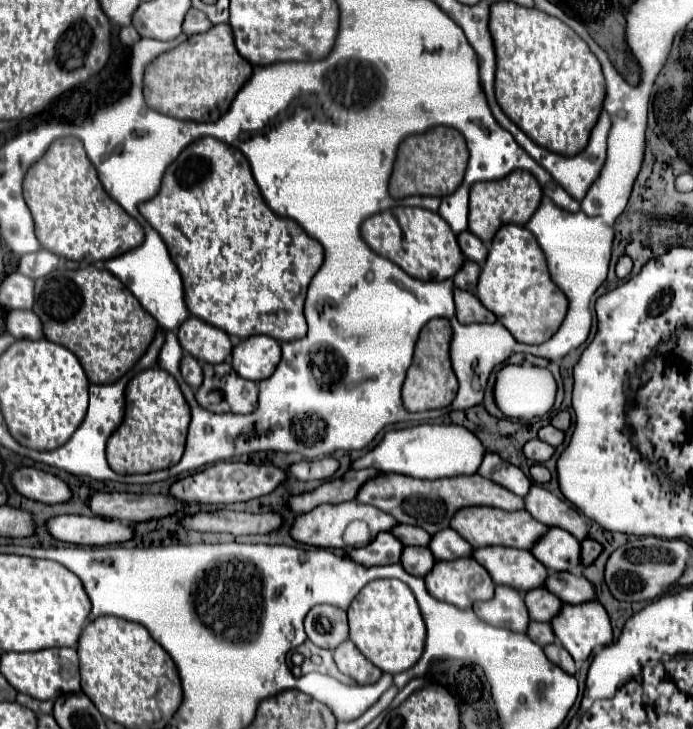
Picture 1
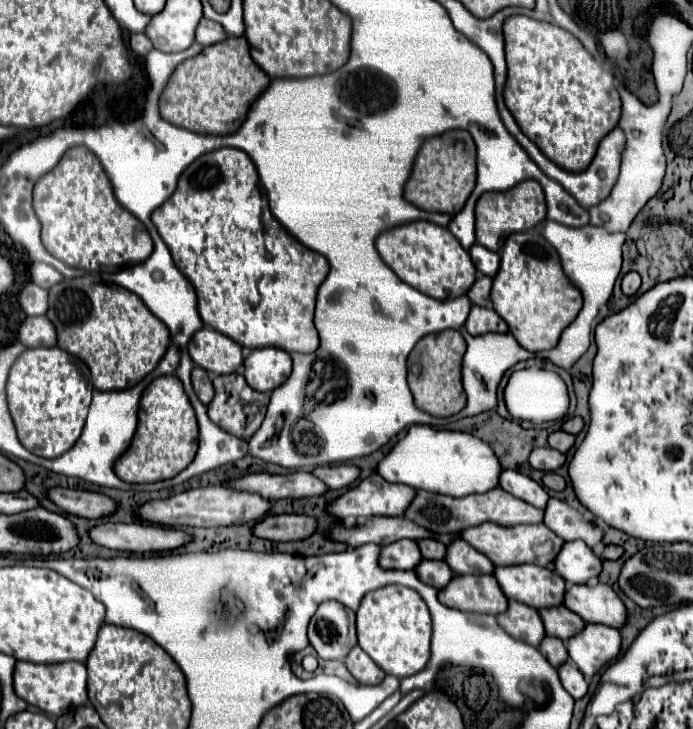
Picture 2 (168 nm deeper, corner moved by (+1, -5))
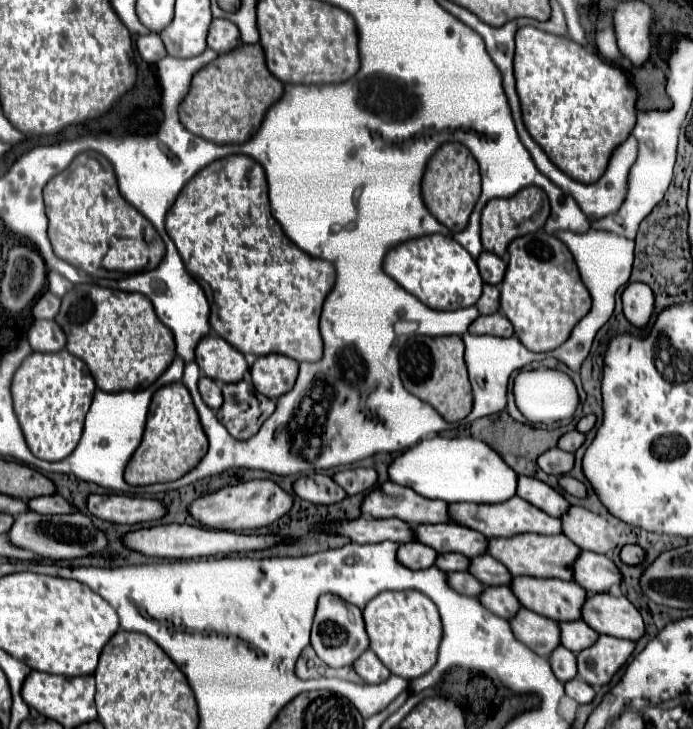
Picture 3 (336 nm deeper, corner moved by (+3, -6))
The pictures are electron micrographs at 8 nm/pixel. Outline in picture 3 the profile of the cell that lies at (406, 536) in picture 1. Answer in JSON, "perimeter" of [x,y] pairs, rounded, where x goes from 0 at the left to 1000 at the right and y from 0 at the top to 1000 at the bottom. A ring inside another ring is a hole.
{"perimeter":[[[635,759],[626,772],[635,783],[672,783],[675,781],[675,764],[664,759]]]}

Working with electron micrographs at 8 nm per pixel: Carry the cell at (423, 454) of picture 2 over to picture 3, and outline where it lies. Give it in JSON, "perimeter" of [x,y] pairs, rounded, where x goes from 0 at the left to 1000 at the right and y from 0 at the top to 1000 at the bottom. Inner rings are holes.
{"perimeter":[[[612,599],[606,608],[574,624],[560,652],[566,663],[597,671],[618,684],[638,684],[644,690],[722,690],[745,676],[745,649],[707,616],[698,605],[681,599]]]}

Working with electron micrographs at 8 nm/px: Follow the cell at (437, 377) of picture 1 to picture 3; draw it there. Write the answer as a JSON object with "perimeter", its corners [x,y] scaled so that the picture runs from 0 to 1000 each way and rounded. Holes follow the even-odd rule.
{"perimeter":[[[595,460],[577,481],[577,520],[595,542],[620,553],[644,578],[664,578],[681,561],[681,534],[670,501],[670,471],[661,460]]]}

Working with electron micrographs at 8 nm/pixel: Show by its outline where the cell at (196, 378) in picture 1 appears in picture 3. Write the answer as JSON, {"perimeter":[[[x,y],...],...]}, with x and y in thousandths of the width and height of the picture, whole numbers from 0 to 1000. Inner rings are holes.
{"perimeter":[[[289,517],[286,523],[286,534],[289,534],[289,542],[294,547],[294,553],[303,558],[303,561],[315,561],[320,556],[320,536],[315,531],[315,525],[303,517]]]}

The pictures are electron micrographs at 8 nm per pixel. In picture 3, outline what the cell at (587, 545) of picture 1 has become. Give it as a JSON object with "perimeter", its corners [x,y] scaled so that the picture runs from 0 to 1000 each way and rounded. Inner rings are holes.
{"perimeter":[[[900,748],[895,753],[895,767],[903,775],[921,775],[926,770],[926,764],[929,764],[929,753],[924,753],[921,748]]]}

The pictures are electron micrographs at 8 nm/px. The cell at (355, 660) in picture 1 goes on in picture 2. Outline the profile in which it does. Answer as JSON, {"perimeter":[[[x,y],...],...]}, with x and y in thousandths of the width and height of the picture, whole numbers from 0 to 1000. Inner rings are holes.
{"perimeter":[[[511,886],[496,908],[519,938],[548,938],[557,927],[557,922],[519,886]]]}

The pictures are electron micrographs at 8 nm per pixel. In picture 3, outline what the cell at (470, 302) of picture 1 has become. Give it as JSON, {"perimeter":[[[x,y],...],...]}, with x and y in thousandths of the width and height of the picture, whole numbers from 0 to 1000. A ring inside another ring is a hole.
{"perimeter":[[[724,429],[690,432],[690,438],[675,451],[681,460],[716,460],[716,462],[739,462],[739,443]]]}

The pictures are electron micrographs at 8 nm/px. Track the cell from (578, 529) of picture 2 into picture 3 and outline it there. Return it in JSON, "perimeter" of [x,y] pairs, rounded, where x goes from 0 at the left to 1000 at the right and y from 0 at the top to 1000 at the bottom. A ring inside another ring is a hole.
{"perimeter":[[[823,695],[808,712],[811,731],[837,753],[874,761],[892,748],[895,731],[869,706],[860,706],[843,695]]]}

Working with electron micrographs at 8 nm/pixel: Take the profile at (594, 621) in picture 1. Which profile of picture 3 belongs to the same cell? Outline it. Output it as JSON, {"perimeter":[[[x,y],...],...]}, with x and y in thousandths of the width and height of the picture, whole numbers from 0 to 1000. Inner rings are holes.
{"perimeter":[[[866,871],[863,879],[840,890],[834,904],[834,929],[848,940],[874,940],[883,926],[906,907],[915,893],[915,879]]]}

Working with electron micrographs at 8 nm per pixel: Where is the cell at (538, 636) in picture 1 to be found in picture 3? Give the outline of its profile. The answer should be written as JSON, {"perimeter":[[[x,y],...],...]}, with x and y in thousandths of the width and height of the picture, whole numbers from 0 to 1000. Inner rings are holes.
{"perimeter":[[[805,885],[805,888],[794,896],[791,907],[794,907],[794,915],[797,915],[799,926],[802,926],[805,934],[811,934],[811,937],[823,934],[823,931],[831,929],[831,923],[834,923],[828,896],[820,893],[820,890],[811,888],[811,885]]]}

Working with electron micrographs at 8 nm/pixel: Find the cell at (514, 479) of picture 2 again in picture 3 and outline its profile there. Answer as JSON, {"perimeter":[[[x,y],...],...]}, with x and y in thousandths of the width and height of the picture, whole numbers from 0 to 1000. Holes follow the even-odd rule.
{"perimeter":[[[750,652],[747,654],[747,671],[745,671],[745,679],[753,682],[756,687],[768,690],[771,695],[782,698],[785,704],[797,706],[797,709],[808,709],[811,701],[817,701],[820,687],[802,676],[797,668],[791,668],[785,660],[776,660],[771,654],[756,654]]]}

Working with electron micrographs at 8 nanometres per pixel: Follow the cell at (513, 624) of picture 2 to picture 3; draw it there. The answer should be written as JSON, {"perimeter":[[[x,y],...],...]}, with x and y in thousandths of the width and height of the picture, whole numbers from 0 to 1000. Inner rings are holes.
{"perimeter":[[[753,833],[747,838],[747,844],[742,849],[736,849],[736,860],[747,879],[762,885],[771,896],[776,896],[782,901],[791,901],[794,893],[799,893],[799,888],[808,885],[805,855],[794,852],[791,846],[776,844],[759,833]]]}

